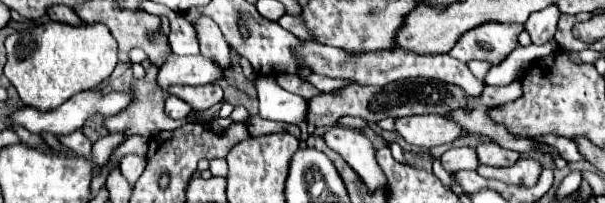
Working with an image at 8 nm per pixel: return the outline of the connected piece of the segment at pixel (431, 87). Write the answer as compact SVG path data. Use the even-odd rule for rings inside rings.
M300 73L297 74L302 80L312 82L318 90L322 92L330 92L338 86L346 86L340 94L320 94L320 96L314 96L308 100L308 112L306 112L306 122L316 126L316 128L328 128L328 126L334 126L338 122L338 118L342 116L360 116L368 122L378 122L382 118L400 118L400 116L414 116L414 114L448 114L450 110L456 110L456 108L466 108L466 94L454 86L454 84L446 84L442 80L398 80L398 84L388 84L388 86L358 86L358 84L350 84L348 80L336 80L336 78L328 78L328 76L320 76L317 73L310 73L310 76L302 77Z

